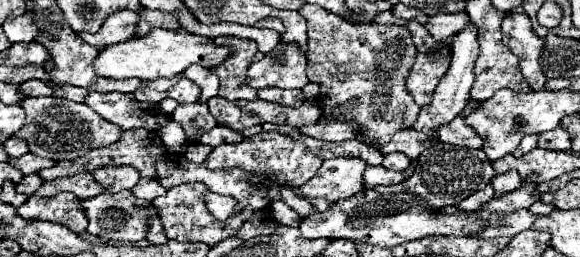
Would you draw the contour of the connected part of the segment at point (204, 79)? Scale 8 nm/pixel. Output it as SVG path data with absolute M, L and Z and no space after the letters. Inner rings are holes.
M191 65L185 73L183 73L187 79L191 79L195 85L199 85L201 89L201 97L197 103L207 103L211 97L217 97L217 91L219 91L219 79L215 77L213 71L209 69L201 69L199 65Z

